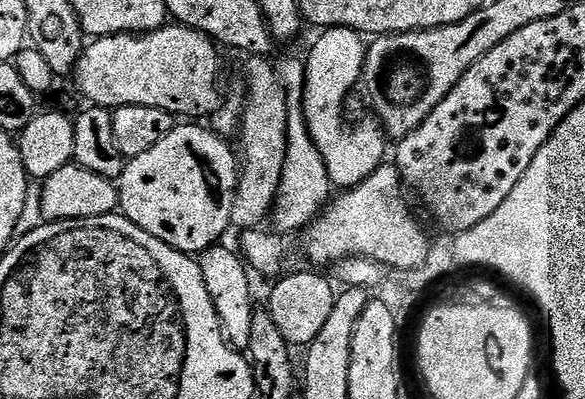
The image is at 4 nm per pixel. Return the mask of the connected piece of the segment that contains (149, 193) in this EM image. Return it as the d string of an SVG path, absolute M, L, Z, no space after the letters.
M175 125L174 130L168 132L168 136L164 136L164 140L160 140L160 144L156 144L153 148L148 148L148 152L140 152L140 156L129 159L123 165L122 177L117 183L121 213L125 214L128 220L135 222L144 232L148 232L164 244L176 248L182 254L198 256L201 255L203 250L207 250L209 246L219 245L225 239L222 237L225 236L226 229L231 229L234 221L234 197L238 195L238 175L240 173L239 155L236 153L235 147L233 150L225 141L229 142L221 133L215 132L213 134L212 131L205 130L202 126Z

